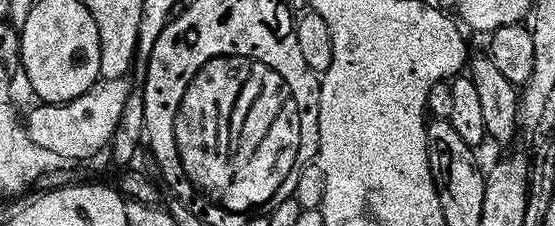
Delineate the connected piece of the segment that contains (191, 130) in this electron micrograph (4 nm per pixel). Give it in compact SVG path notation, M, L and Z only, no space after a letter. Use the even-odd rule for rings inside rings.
M215 55L205 58L201 66L195 72L205 72L203 78L192 85L191 92L188 92L187 100L183 102L182 116L176 119L178 129L177 143L191 176L203 186L203 191L213 198L219 206L221 198L215 194L217 188L225 186L227 182L237 182L237 178L229 178L229 168L223 152L206 152L217 148L217 142L225 130L225 120L229 118L231 102L237 102L243 94L243 88L247 82L253 80L253 66L257 61L246 59L228 59L227 55ZM201 90L201 94L197 94Z

